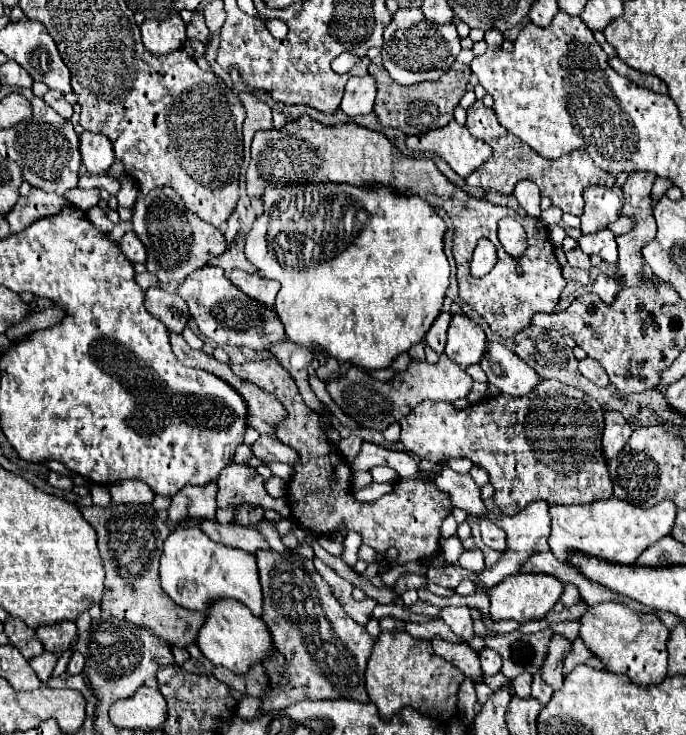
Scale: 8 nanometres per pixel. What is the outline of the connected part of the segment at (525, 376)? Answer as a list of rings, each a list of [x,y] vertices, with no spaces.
[[[499,342],[487,344],[487,352],[481,358],[479,366],[493,386],[511,396],[529,394],[531,388],[537,386],[541,380],[533,368],[529,368],[523,360],[515,356],[515,352],[507,350]]]

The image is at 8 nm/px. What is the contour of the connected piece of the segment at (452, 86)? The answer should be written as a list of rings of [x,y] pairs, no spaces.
[[[455,62],[451,70],[437,82],[421,82],[413,86],[399,86],[391,80],[387,70],[381,64],[371,64],[369,74],[375,78],[377,84],[377,100],[375,100],[375,114],[383,126],[397,128],[405,134],[425,134],[435,128],[447,126],[453,120],[453,110],[459,104],[461,96],[465,94],[465,86],[471,78],[471,68]]]

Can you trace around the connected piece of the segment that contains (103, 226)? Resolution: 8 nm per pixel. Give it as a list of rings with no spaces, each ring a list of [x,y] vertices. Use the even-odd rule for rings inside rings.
[[[95,206],[95,208],[91,208],[91,210],[87,210],[87,216],[89,216],[89,220],[93,222],[93,226],[97,226],[99,230],[103,230],[103,232],[111,232],[113,230],[113,222],[107,218],[107,214],[105,214],[105,210],[103,208],[99,208],[99,206]]]

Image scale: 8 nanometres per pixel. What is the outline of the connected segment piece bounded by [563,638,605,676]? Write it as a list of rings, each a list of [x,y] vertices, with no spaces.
[[[575,638],[571,642],[571,650],[569,650],[569,654],[567,654],[565,662],[563,662],[563,676],[567,676],[577,664],[587,664],[591,668],[605,668],[603,662],[585,648],[585,644],[583,644],[581,638]]]

